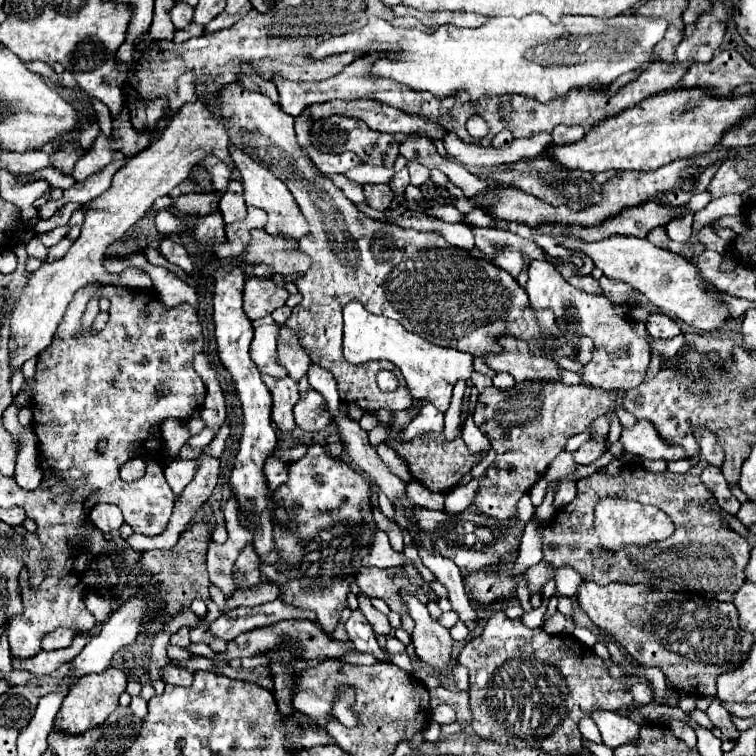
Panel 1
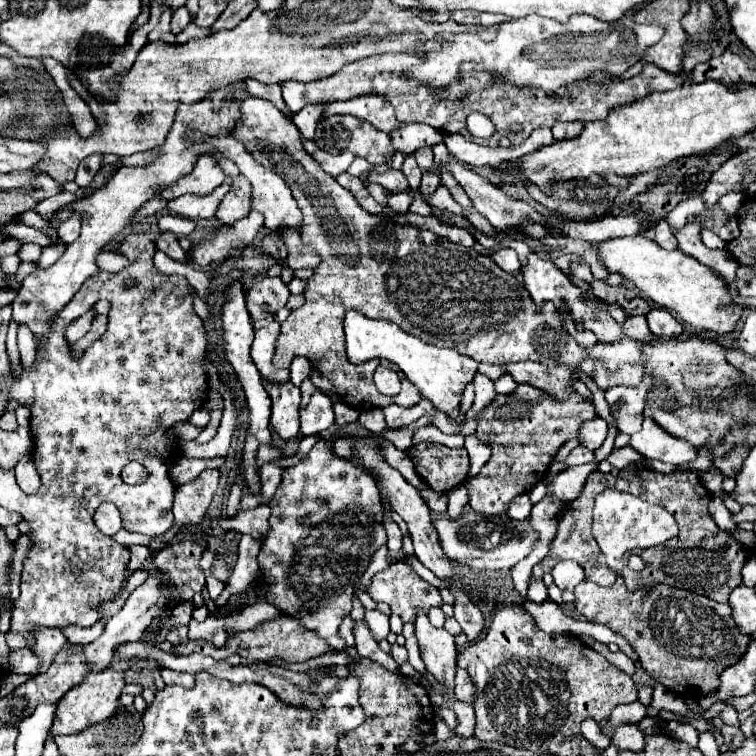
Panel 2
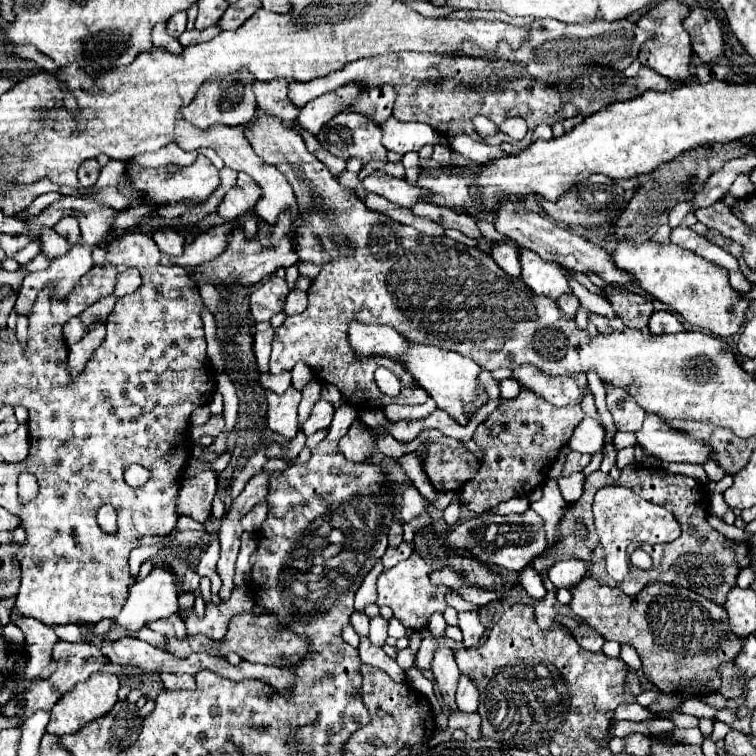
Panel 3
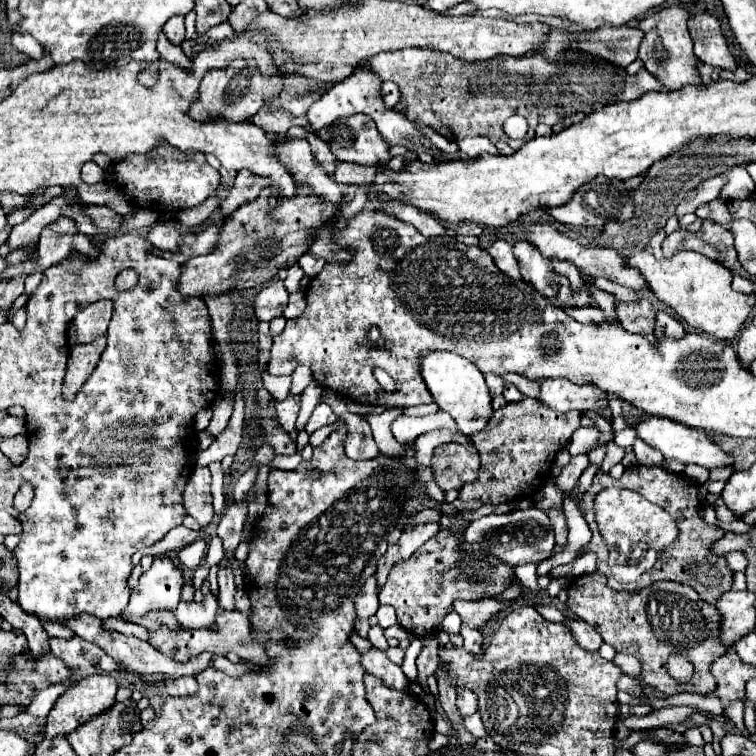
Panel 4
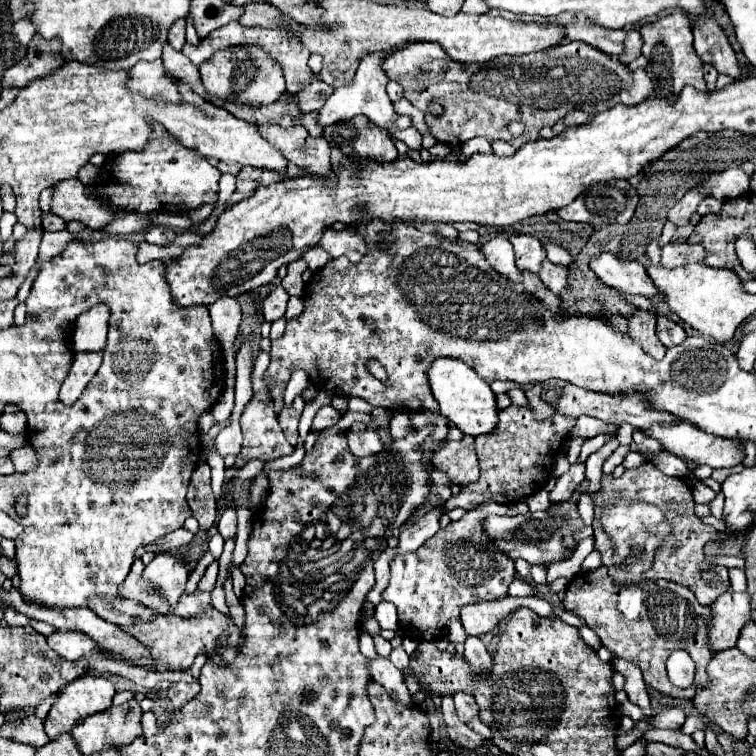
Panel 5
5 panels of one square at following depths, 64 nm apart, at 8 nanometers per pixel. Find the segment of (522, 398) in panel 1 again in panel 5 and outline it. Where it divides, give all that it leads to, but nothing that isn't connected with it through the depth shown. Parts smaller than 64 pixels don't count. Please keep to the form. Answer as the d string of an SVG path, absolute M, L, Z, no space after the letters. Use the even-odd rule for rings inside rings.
M510 406L506 410L500 412L500 422L496 426L494 434L488 436L478 436L476 438L476 454L480 460L480 480L476 484L468 484L460 490L458 496L452 496L450 500L446 500L442 506L432 508L428 514L424 514L418 522L406 526L400 532L400 544L396 550L388 548L374 564L376 568L376 584L374 588L368 592L366 600L372 606L378 606L382 602L382 592L388 586L388 564L394 556L398 554L408 554L414 552L418 546L422 546L432 534L436 534L438 530L438 518L444 512L450 512L454 508L464 508L464 510L472 510L476 506L480 506L484 500L496 500L500 504L510 504L516 500L522 500L526 496L532 496L534 492L538 492L548 478L552 476L552 466L554 460L558 456L560 446L564 444L570 428L574 426L574 418L568 416L552 416L550 420L544 422L536 422L534 414L528 406Z

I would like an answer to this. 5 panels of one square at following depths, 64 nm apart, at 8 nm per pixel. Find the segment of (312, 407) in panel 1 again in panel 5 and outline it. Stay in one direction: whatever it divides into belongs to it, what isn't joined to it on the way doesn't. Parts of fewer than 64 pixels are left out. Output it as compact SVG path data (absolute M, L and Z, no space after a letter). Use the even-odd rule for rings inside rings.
M322 406L312 422L312 430L324 430L324 428L332 428L338 424L338 420L342 418L342 414L332 408L332 406Z

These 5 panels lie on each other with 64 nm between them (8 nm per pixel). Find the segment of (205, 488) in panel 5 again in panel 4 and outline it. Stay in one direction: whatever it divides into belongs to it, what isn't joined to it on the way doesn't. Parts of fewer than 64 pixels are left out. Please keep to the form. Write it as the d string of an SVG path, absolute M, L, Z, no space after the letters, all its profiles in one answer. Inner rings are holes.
M196 466L192 470L192 476L188 480L188 486L184 490L184 508L190 516L198 520L198 524L204 528L212 522L214 508L212 508L212 494L210 494L210 470Z

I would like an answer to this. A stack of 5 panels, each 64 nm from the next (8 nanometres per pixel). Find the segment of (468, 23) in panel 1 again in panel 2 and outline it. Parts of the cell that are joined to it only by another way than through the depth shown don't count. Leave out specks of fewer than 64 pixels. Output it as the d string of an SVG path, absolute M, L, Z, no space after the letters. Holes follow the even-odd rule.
M486 12L486 13L482 13L481 14L481 19L479 20L479 25L481 26L490 26L490 25L494 25L494 24L498 24L501 22L509 22L511 21L512 18L503 15L503 14L491 14Z

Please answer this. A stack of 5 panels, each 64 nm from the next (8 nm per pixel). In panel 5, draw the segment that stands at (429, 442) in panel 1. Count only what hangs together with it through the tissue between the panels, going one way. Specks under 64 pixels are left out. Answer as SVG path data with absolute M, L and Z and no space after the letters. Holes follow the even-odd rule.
M464 436L458 442L448 442L434 454L434 466L450 476L452 484L472 484L480 478L478 456L474 450L474 438Z

